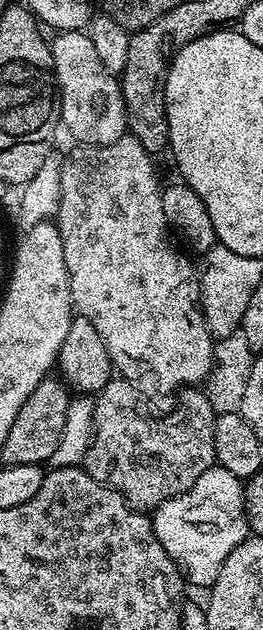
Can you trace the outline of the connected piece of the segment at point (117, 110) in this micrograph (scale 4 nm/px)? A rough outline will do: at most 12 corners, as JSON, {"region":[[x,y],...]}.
{"region":[[88,32],[52,38],[61,125],[82,146],[126,136],[121,82]]}

